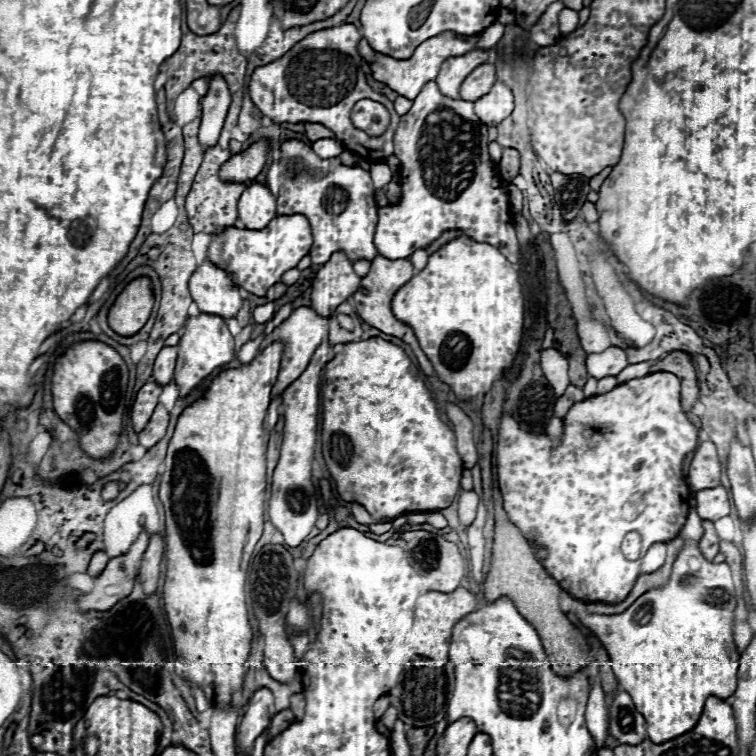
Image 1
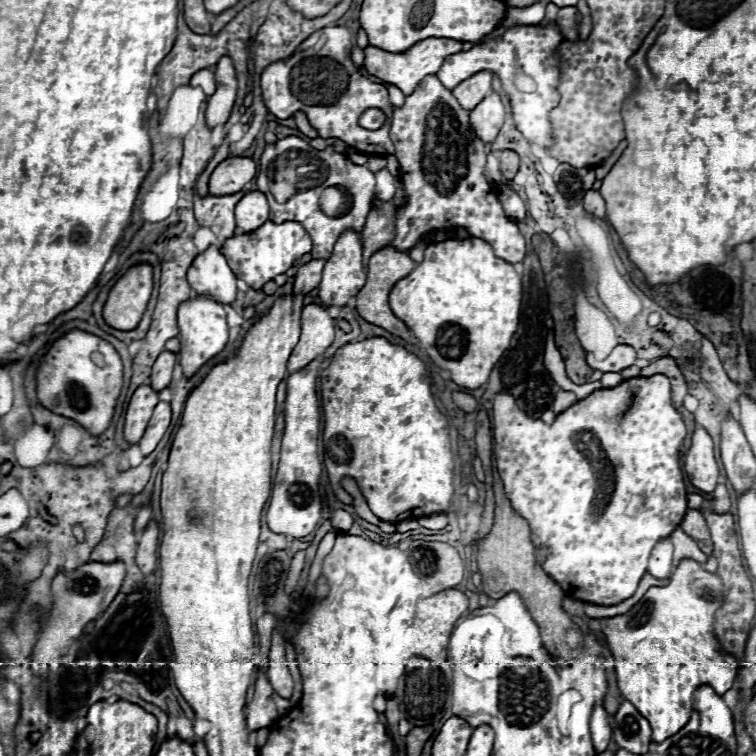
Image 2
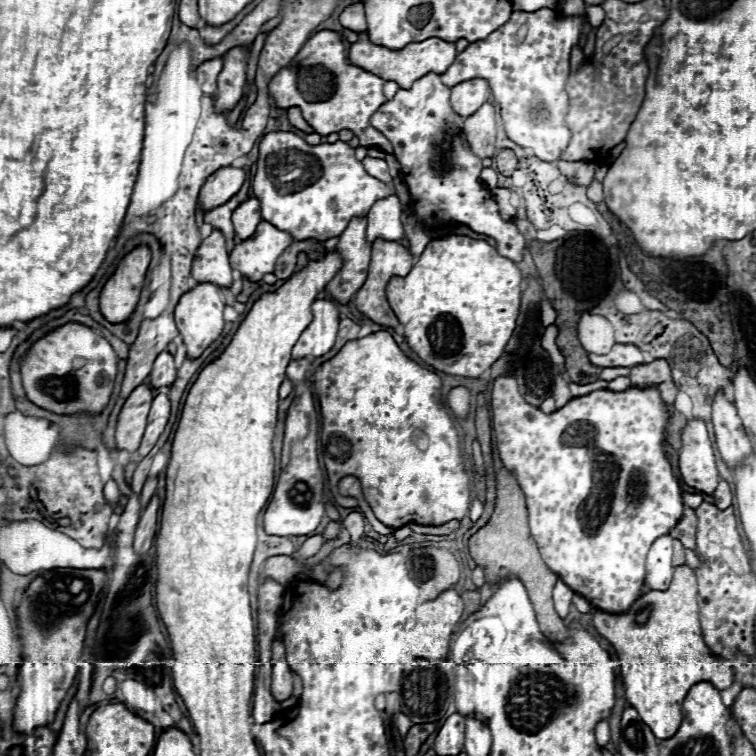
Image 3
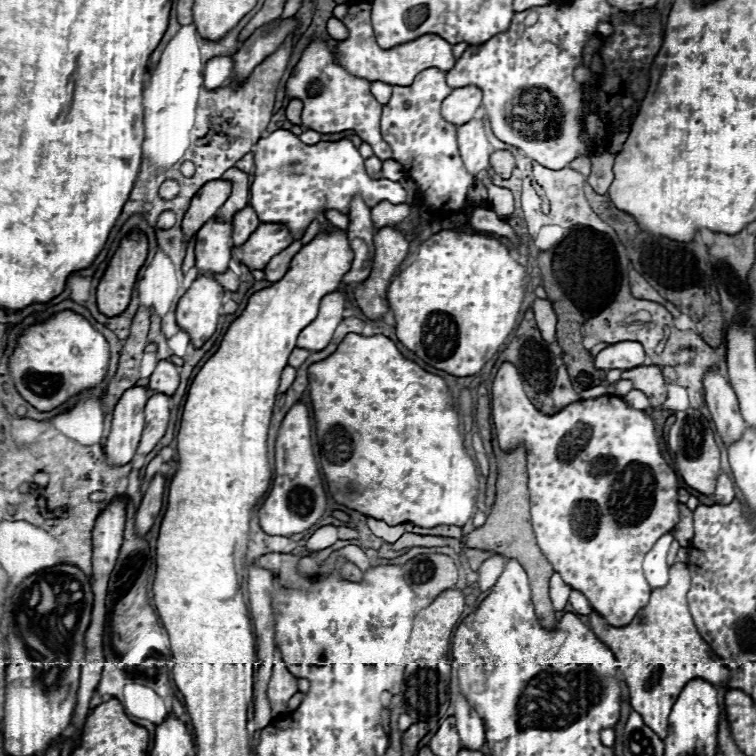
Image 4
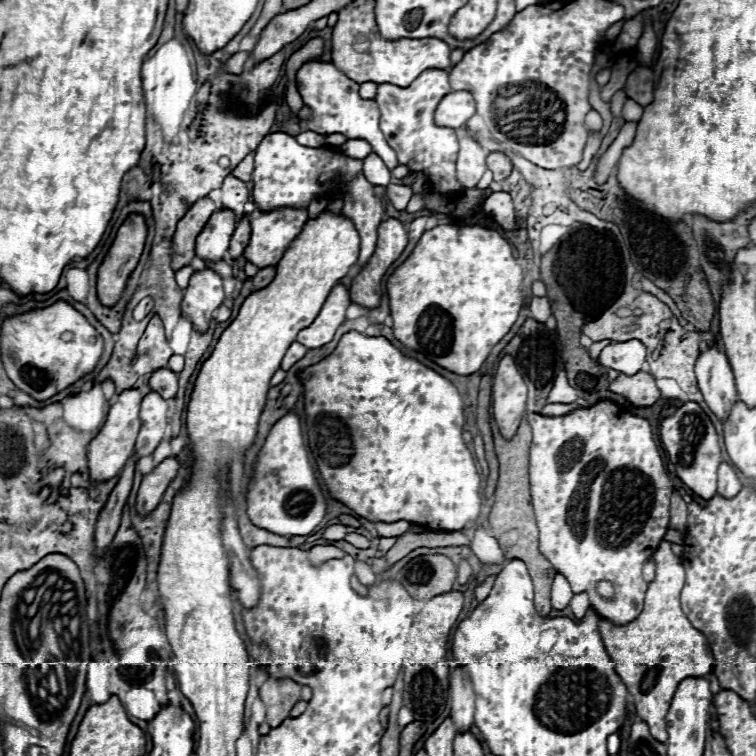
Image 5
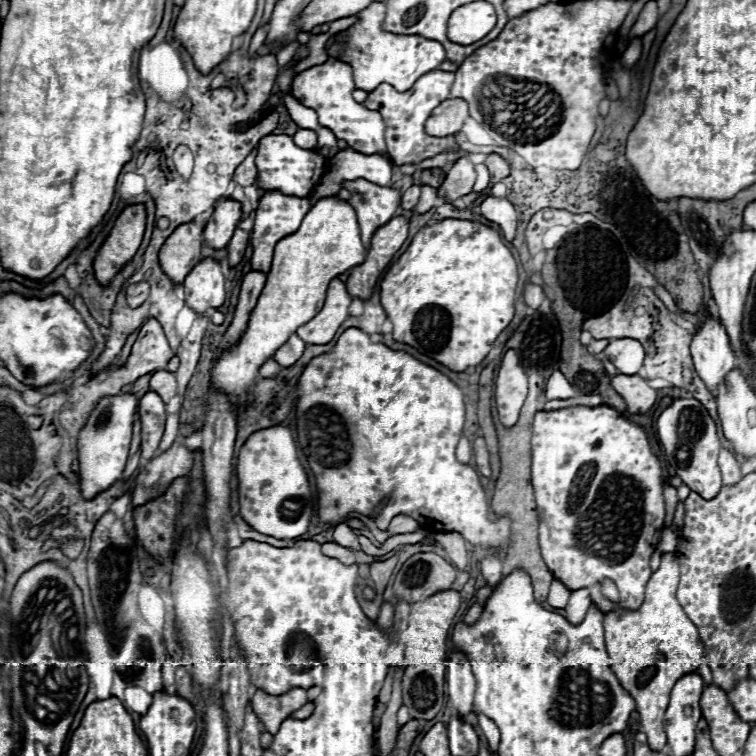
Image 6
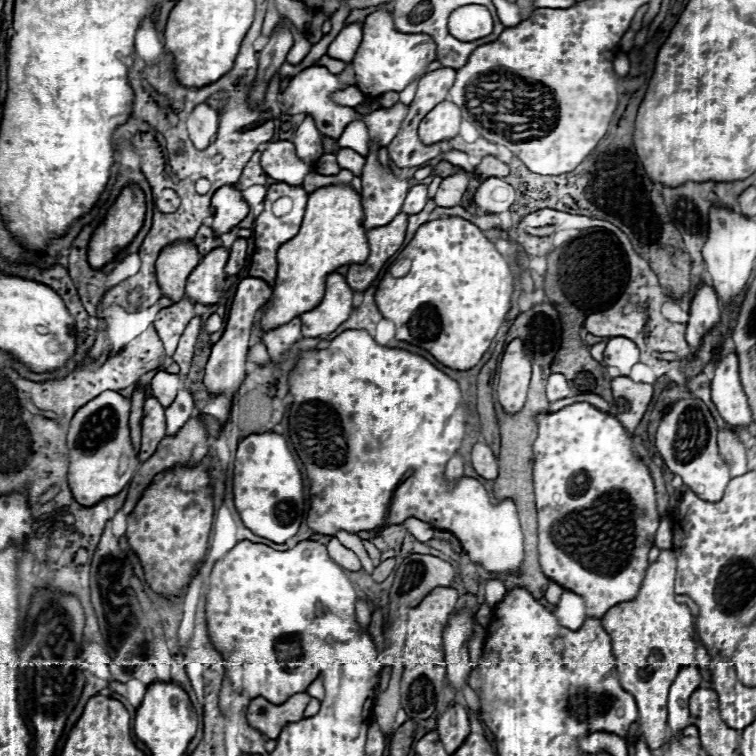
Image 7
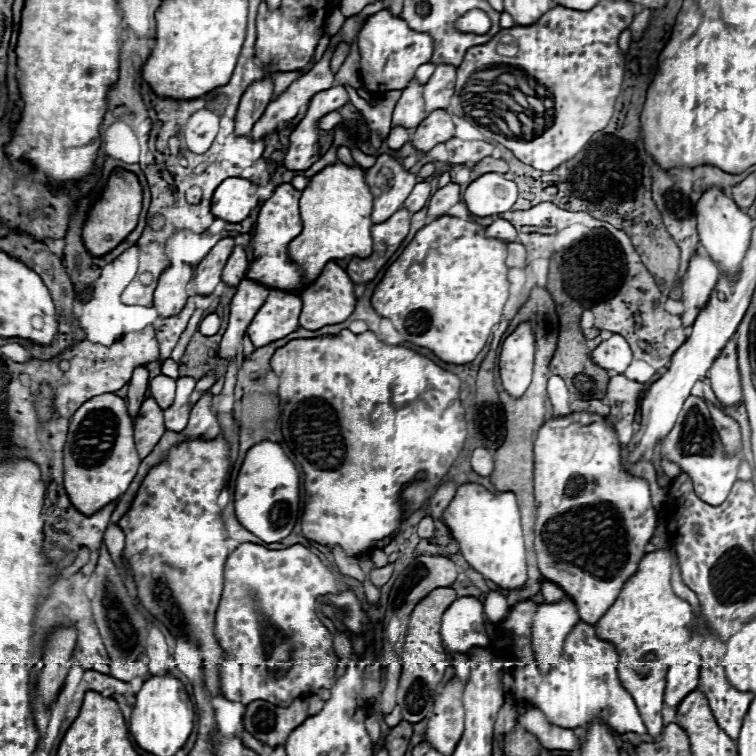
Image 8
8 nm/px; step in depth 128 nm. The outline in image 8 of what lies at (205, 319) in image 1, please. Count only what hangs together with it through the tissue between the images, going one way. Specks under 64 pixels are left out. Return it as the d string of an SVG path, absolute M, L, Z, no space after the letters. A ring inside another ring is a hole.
M222 238L210 252L208 256L196 266L194 270L194 292L202 294L202 296L210 296L214 292L214 288L218 286L218 282L222 280L222 270L226 266L226 260L230 258L232 250L234 250L236 242L234 238Z

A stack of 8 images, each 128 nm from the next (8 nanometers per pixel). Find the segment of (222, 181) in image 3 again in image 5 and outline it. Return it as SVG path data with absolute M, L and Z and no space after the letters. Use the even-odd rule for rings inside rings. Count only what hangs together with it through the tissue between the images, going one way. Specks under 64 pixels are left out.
M204 198L204 200L194 202L192 208L184 214L184 218L178 222L178 228L172 240L172 268L174 270L192 262L196 236L202 232L204 224L216 210L218 210L216 204L210 198Z

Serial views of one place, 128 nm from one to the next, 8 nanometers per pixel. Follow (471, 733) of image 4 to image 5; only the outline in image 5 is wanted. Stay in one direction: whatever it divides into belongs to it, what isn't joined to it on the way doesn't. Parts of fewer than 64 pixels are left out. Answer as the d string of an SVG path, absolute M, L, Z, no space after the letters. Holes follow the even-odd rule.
M458 666L450 676L452 694L452 720L458 732L470 732L474 726L474 690L464 668Z

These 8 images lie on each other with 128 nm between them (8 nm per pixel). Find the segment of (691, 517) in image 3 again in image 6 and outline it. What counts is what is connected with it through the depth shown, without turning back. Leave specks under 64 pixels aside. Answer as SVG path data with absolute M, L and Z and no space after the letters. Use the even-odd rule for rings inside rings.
M664 484L664 498L666 498L666 526L672 524L672 518L674 518L674 512L676 512L676 506L678 506L678 492L674 486L670 484Z

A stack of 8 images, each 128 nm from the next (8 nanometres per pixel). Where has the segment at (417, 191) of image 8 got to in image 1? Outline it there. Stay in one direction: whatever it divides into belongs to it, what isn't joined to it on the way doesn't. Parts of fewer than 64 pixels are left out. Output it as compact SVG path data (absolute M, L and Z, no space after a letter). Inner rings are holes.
M286 140L282 144L282 160L278 164L272 164L268 170L268 180L266 186L270 192L276 196L276 214L304 214L310 220L312 226L313 245L310 250L312 264L326 264L334 252L344 252L352 262L358 260L368 260L372 262L378 256L378 250L374 246L374 228L378 222L378 204L374 200L374 186L372 178L368 172L364 172L358 166L342 166L338 158L328 158L320 160L308 144L302 140ZM336 194L342 194L344 200L340 212L332 212L332 202L330 196L334 198Z

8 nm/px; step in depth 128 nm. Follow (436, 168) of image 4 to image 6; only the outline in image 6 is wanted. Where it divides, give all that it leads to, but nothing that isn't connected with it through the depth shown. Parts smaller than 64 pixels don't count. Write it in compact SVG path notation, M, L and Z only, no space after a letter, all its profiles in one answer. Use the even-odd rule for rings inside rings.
M432 70L432 72L426 72L424 76L420 76L420 80L416 80L416 84L408 92L396 92L396 88L392 88L390 84L380 84L378 88L374 88L368 94L364 106L370 108L370 110L378 110L384 116L386 146L388 146L388 154L390 154L390 158L396 166L418 164L418 162L434 158L442 152L460 150L460 146L456 142L438 142L438 138L428 136L424 132L424 124L426 124L428 116L432 114L432 110L440 102L450 98L452 82L454 82L454 72Z

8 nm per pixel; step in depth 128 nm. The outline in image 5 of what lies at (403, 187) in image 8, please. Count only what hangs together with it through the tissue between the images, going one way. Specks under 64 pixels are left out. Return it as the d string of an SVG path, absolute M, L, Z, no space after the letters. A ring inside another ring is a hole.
M358 176L344 194L342 214L352 220L360 234L360 256L356 270L362 270L376 248L376 228L384 220L384 200L374 196L374 186L364 176Z

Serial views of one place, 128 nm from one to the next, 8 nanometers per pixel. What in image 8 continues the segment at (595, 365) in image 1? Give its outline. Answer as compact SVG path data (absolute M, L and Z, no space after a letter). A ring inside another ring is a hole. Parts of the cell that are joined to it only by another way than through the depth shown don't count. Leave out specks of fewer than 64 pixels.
M614 334L610 340L602 342L594 352L592 352L592 360L610 370L610 372L618 372L618 374L624 374L626 368L630 366L632 362L632 350L628 346L628 342L620 336L620 334Z

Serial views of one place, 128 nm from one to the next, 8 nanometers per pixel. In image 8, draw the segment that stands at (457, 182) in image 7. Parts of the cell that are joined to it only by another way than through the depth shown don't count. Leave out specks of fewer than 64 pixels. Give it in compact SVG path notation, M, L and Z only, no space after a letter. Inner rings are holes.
M450 182L432 194L432 198L428 202L428 214L440 216L440 214L448 212L452 206L456 206L458 202L460 202L460 186Z

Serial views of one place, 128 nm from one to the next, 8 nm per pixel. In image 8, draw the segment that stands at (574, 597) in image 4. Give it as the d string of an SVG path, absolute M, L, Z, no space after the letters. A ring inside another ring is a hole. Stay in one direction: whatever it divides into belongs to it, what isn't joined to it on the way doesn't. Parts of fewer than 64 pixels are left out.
M572 598L538 606L532 624L532 646L540 670L546 672L560 662L562 644L578 622L580 616Z

